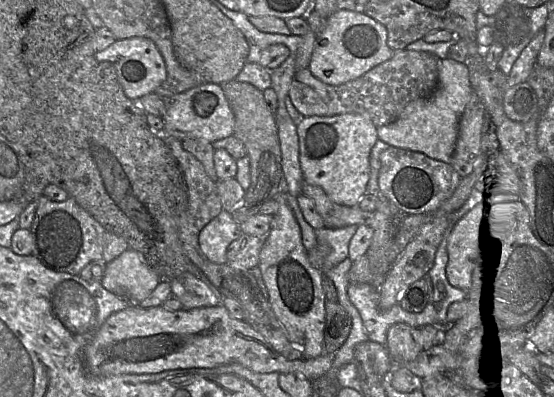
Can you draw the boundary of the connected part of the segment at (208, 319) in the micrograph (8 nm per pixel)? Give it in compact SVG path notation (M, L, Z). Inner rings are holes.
M131 304L110 315L84 351L87 370L96 376L155 374L184 368L214 368L238 363L256 373L301 375L310 381L334 378L333 354L287 360L244 320L233 318L226 307L169 311L160 306Z

